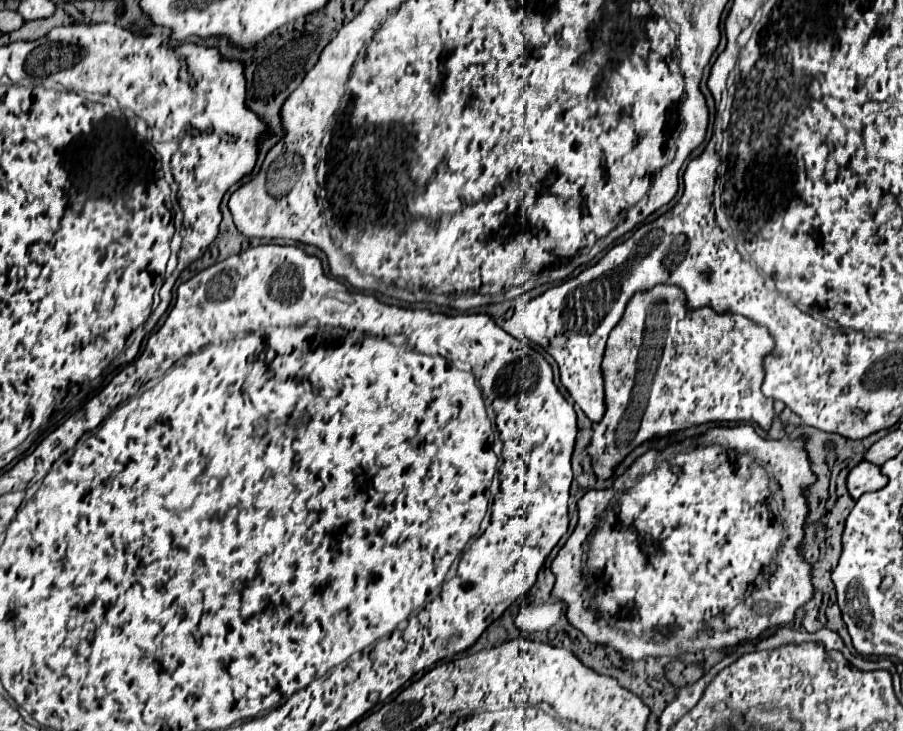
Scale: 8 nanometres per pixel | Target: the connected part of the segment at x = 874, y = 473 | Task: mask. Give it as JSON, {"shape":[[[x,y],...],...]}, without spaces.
{"shape":[[[865,460],[861,464],[857,464],[847,478],[849,494],[853,496],[853,500],[863,496],[865,492],[877,492],[885,484],[887,484],[887,476],[883,476],[881,466],[873,464],[873,462],[865,462]]]}

